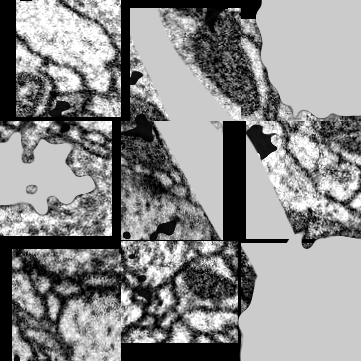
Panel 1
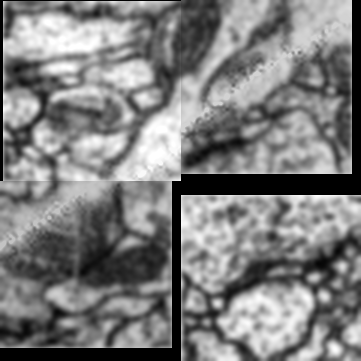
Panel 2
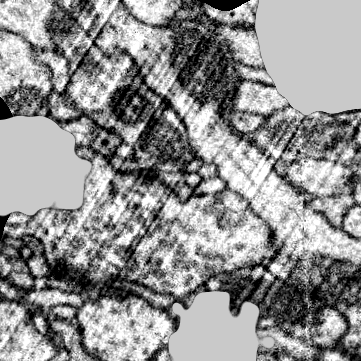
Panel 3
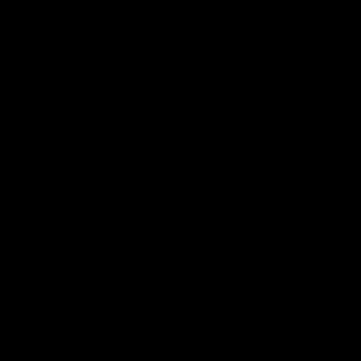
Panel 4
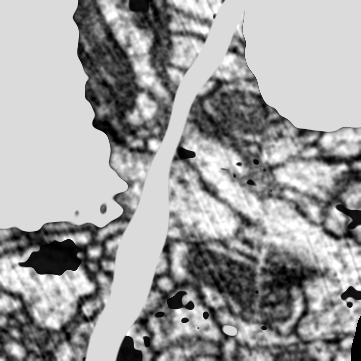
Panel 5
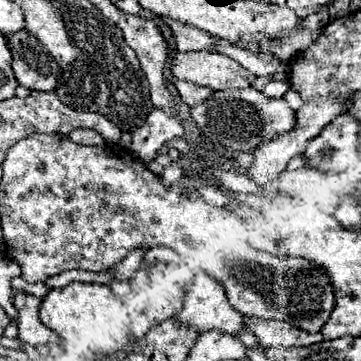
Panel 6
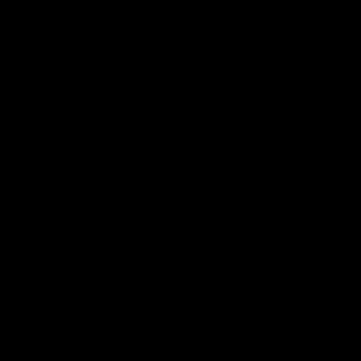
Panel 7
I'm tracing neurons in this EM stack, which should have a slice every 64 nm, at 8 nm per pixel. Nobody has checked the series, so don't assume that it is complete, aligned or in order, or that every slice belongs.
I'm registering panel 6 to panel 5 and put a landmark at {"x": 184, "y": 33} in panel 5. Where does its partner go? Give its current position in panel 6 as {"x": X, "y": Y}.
{"x": 201, "y": 53}

